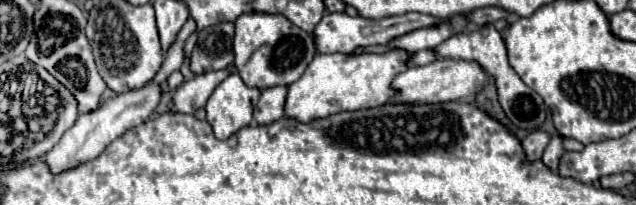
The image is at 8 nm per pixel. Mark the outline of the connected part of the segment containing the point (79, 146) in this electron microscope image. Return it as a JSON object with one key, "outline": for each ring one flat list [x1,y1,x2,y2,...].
{"outline":[[188,18,186,24,180,30,176,42,170,46,168,54,164,56,164,64,160,68,160,74,156,74,156,78,144,90,132,90,128,94,118,94,112,100,104,102,100,106,100,110,94,110,92,114,80,114,80,118,76,120,76,124,70,130,66,130,66,134,62,136,62,140,44,156,44,162,46,162,48,170,52,174,62,174,62,172,74,170,74,168,78,168,78,166,82,166,86,162,92,162,92,160,96,160,106,150,106,146,110,146,116,138,120,138,126,130,130,130,130,128,146,122,148,116,156,110,156,106,160,102,160,88,158,88,158,84,162,80,166,80,174,70,178,70,182,66,182,60,184,60,184,50,182,48,184,48,186,38,194,30,196,30,196,22,194,22,194,18]]}

